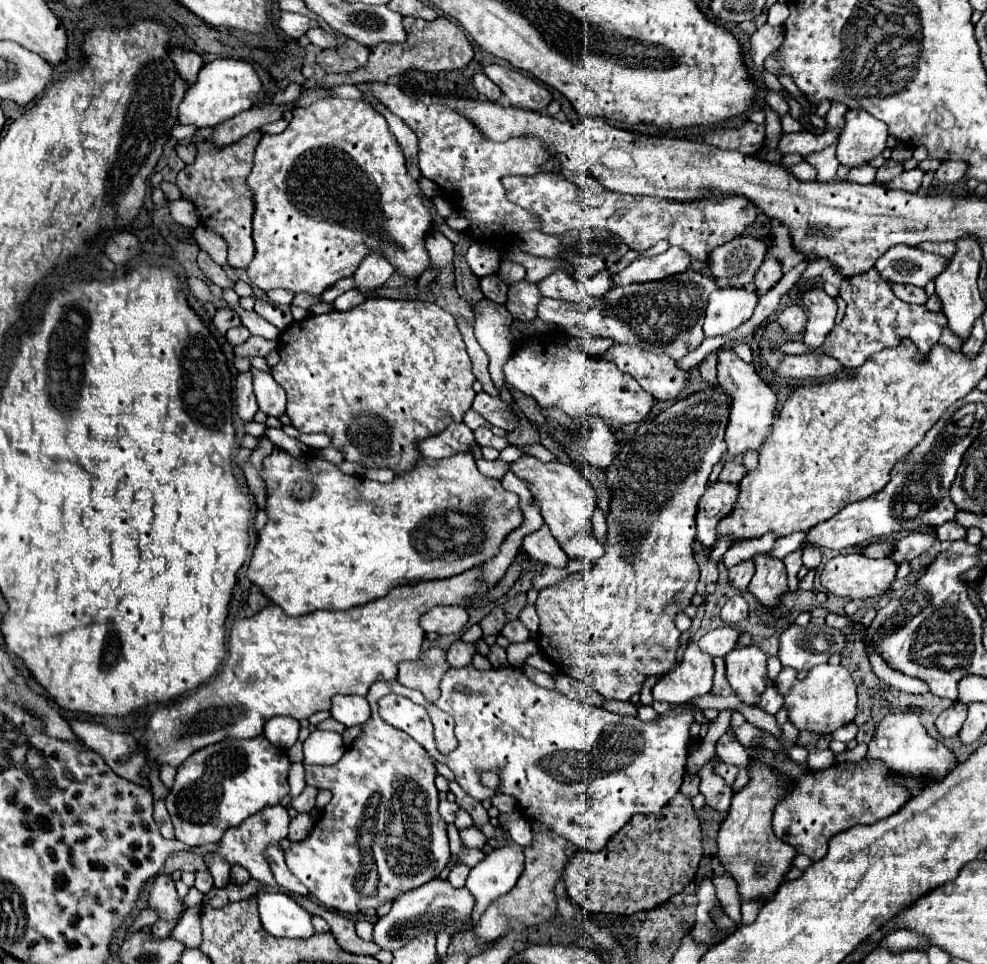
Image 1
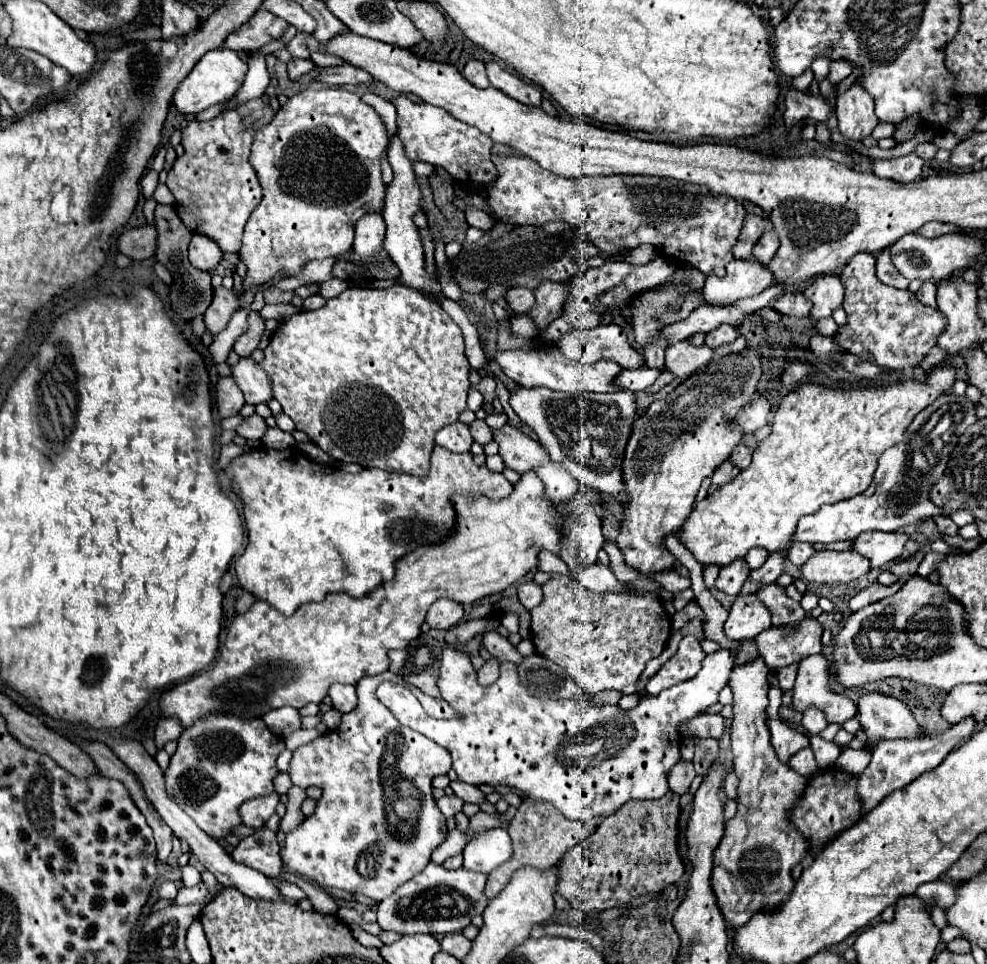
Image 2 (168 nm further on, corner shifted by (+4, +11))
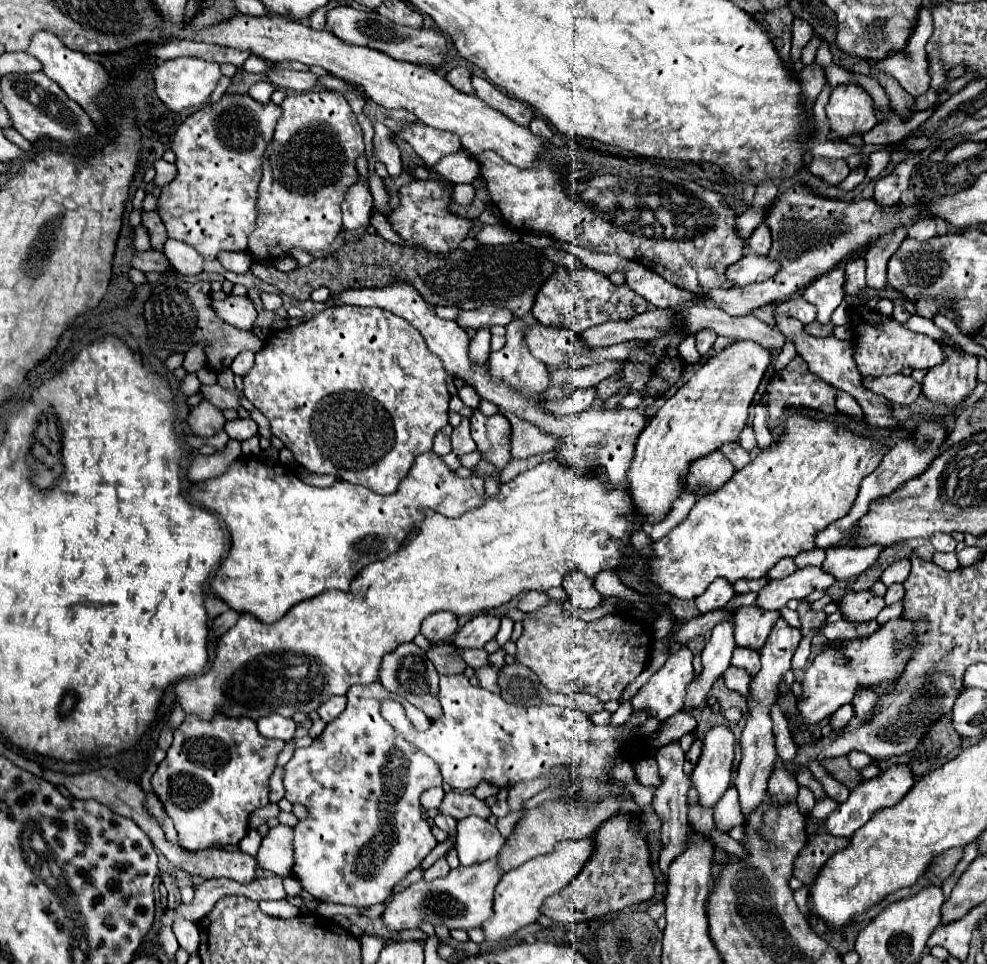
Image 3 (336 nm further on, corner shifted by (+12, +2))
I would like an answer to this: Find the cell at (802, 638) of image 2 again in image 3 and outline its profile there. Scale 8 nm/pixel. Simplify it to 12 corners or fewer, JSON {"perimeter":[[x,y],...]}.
{"perimeter":[[736,647],[732,665],[756,675],[760,655],[756,649]]}

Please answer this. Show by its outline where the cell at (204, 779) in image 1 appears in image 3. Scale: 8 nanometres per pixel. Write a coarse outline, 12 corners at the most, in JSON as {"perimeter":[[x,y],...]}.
{"perimeter":[[186,717],[152,777],[184,849],[238,845],[282,741]]}

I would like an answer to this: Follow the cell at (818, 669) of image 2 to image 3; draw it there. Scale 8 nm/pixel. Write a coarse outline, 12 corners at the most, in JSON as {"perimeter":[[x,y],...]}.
{"perimeter":[[852,705],[830,715],[830,727],[840,731],[854,717]]}

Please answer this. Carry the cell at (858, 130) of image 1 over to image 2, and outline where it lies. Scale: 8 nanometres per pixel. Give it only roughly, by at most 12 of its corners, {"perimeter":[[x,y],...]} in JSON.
{"perimeter":[[858,82],[836,96],[838,130],[862,140],[878,124],[874,98]]}

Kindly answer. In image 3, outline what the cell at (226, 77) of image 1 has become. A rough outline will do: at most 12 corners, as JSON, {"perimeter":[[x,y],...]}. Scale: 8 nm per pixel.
{"perimeter":[[196,57],[154,69],[156,93],[174,113],[202,107],[222,79]]}

